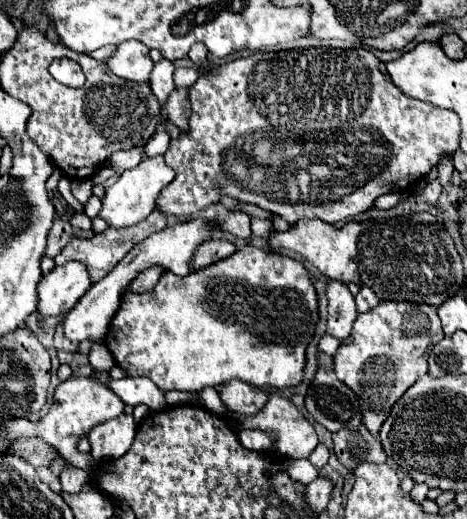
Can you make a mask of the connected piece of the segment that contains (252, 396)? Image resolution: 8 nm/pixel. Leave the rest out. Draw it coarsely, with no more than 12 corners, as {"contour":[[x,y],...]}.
{"contour":[[233,380],[219,394],[227,408],[257,414],[267,392]]}

